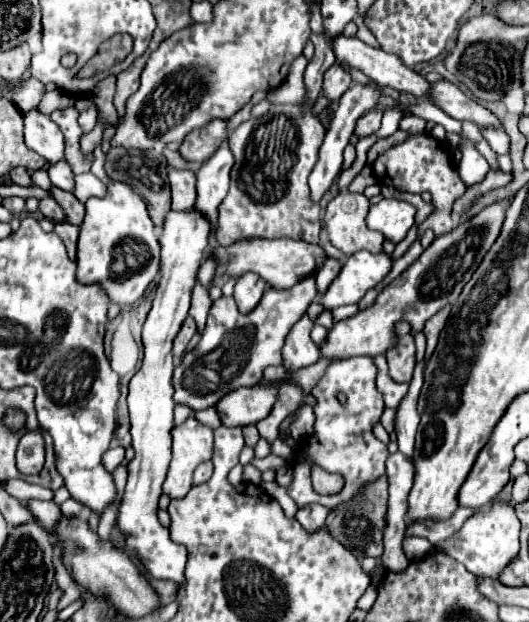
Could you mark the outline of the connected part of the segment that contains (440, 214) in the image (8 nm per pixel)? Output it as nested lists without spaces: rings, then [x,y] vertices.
[[[420,134],[420,136],[410,136],[406,142],[392,146],[390,150],[382,152],[376,162],[372,164],[374,168],[374,176],[380,184],[384,186],[394,186],[400,192],[430,192],[432,194],[432,204],[434,204],[434,212],[430,214],[430,218],[426,218],[420,226],[418,226],[418,240],[424,234],[424,230],[434,230],[434,234],[442,236],[446,232],[450,232],[452,226],[452,204],[454,200],[458,200],[466,188],[458,176],[458,172],[454,170],[454,164],[450,160],[450,152],[446,148],[444,142],[438,142],[432,136]]]

